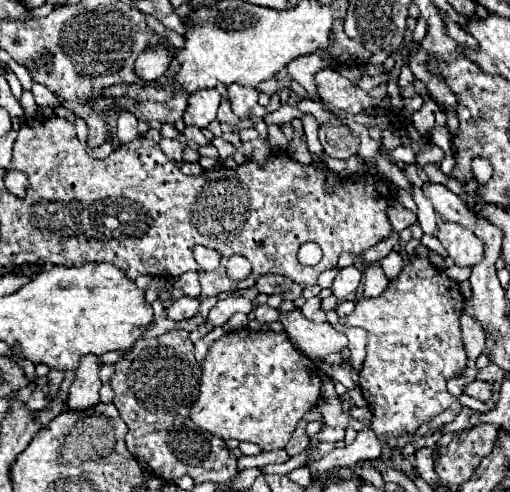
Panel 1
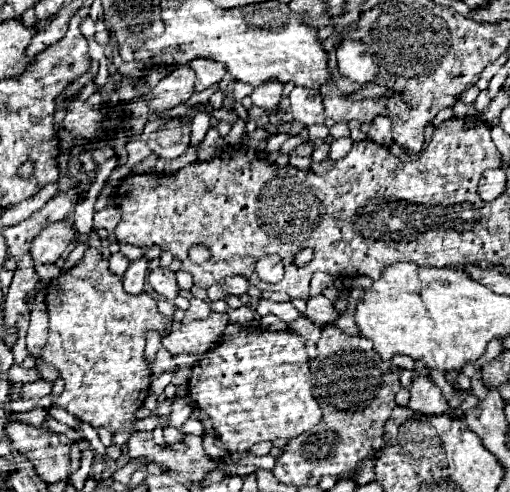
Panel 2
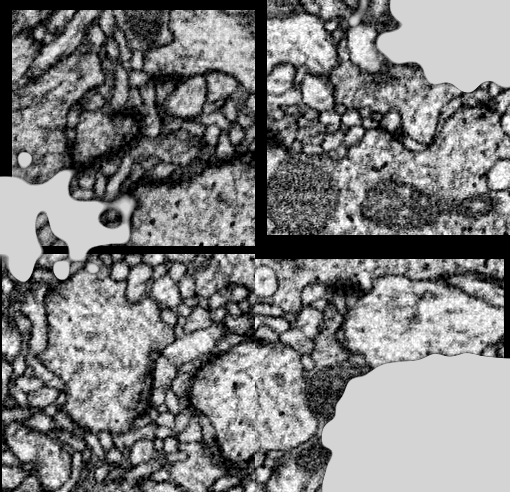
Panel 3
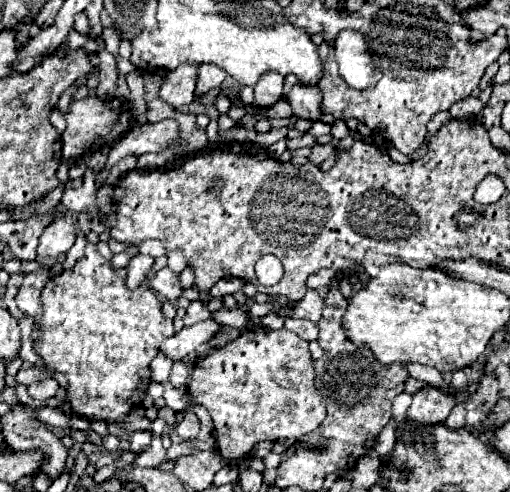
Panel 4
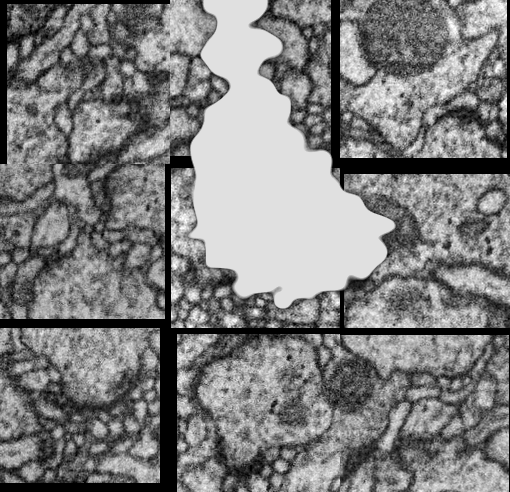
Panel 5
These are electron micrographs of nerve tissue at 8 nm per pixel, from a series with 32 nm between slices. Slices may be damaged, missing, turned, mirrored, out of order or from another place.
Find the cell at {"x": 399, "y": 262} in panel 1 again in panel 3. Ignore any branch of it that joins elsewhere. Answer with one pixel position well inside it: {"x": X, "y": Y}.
{"x": 121, "y": 271}

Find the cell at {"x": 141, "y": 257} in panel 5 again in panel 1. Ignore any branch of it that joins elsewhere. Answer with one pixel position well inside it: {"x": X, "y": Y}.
{"x": 375, "y": 282}

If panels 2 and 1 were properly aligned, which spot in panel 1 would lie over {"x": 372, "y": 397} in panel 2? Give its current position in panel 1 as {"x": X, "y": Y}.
{"x": 137, "y": 397}

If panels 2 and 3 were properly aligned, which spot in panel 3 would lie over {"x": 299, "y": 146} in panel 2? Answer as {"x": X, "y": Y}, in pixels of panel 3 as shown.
{"x": 311, "y": 134}

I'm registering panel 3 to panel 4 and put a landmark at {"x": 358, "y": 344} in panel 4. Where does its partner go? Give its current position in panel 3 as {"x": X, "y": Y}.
{"x": 351, "y": 356}

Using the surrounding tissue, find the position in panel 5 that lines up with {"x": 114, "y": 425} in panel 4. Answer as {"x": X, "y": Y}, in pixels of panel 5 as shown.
{"x": 104, "y": 415}

